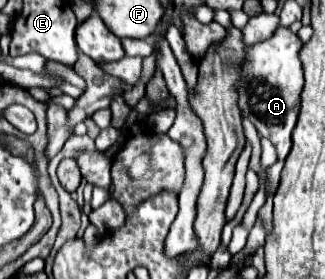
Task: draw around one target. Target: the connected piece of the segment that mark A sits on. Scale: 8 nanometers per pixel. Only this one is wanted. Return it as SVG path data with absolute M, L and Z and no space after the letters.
M278 27L270 39L246 49L246 67L242 67L242 79L238 83L238 107L242 115L254 123L260 137L274 143L282 161L292 147L292 129L298 121L300 91L304 87L300 49L300 37L288 27Z

